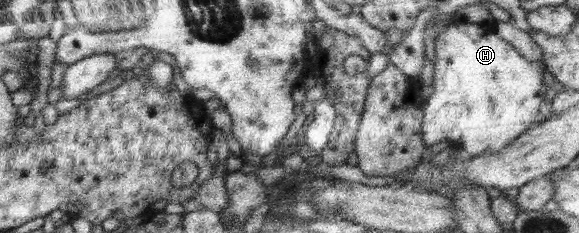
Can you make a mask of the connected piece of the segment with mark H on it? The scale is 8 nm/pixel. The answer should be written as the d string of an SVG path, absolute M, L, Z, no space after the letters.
M458 21L449 24L448 28L439 34L439 37L435 39L435 60L434 63L434 82L433 92L429 98L426 98L426 102L422 107L424 116L422 119L422 136L424 144L429 147L435 143L447 139L452 141L465 151L469 152L469 159L483 155L488 151L490 153L497 153L504 147L506 148L514 139L517 139L521 134L525 133L531 126L537 122L538 111L540 106L545 102L544 83L543 83L543 71L545 65L541 60L529 61L519 54L507 41L504 41L495 32L484 33L479 24L471 22L459 23Z

